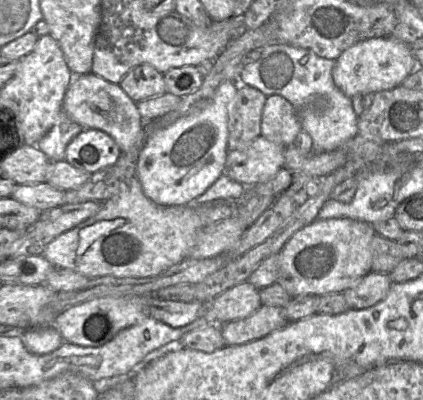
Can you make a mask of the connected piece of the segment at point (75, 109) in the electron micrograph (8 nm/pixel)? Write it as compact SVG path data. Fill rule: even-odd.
M92 72L74 75L64 97L63 110L71 120L85 129L97 129L107 133L122 153L133 146L144 126L137 104L128 97L119 84L111 83Z

